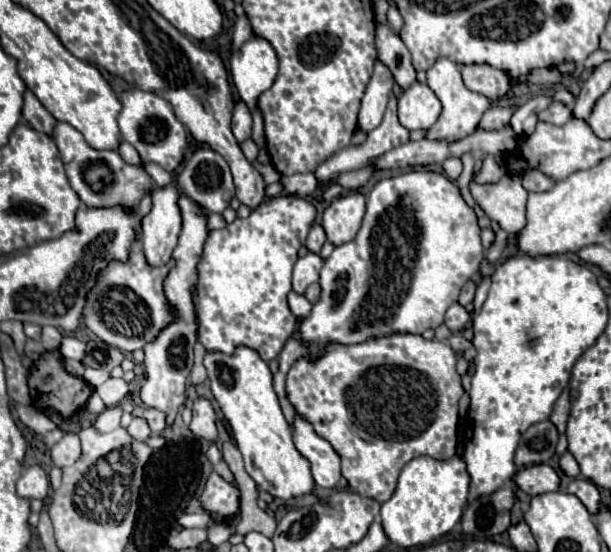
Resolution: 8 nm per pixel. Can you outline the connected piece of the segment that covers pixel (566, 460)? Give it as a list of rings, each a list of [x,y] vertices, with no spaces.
[[[566,451],[564,455],[560,457],[559,464],[564,473],[571,473],[571,477],[576,477],[580,473],[580,468],[573,455]]]

